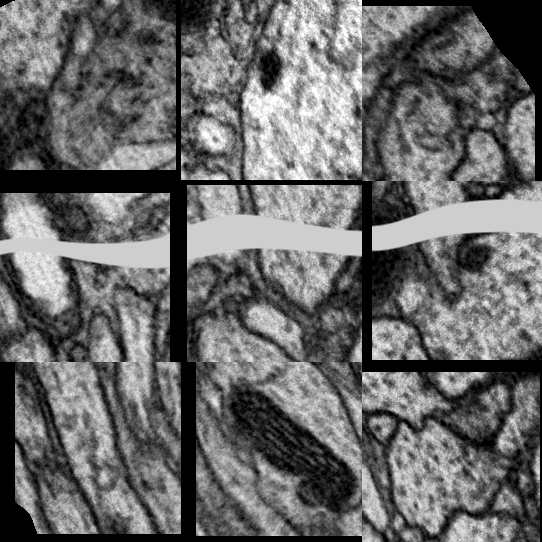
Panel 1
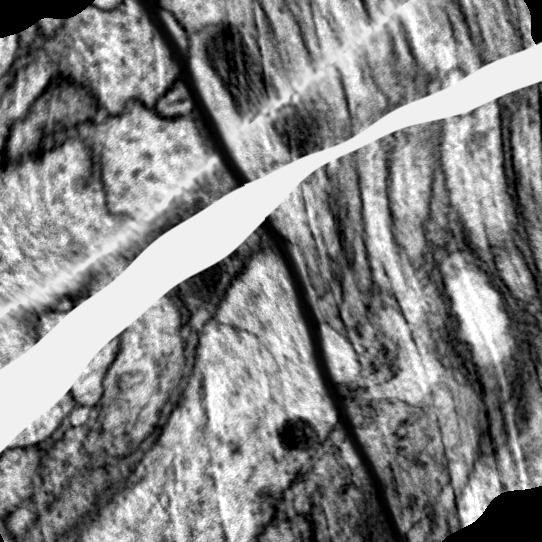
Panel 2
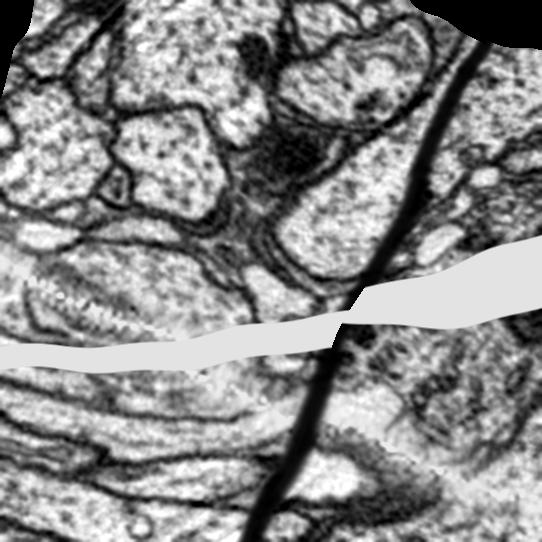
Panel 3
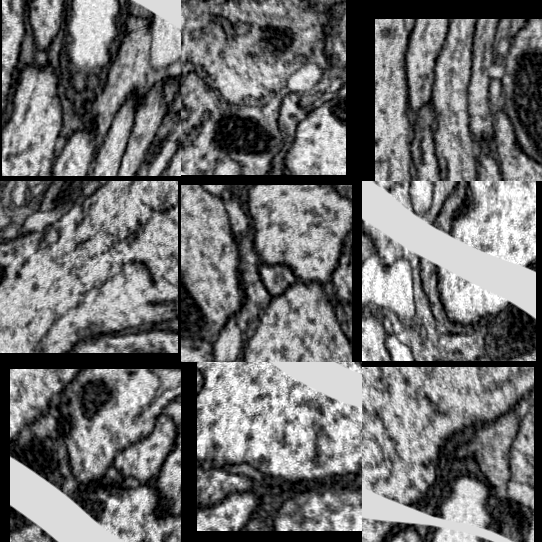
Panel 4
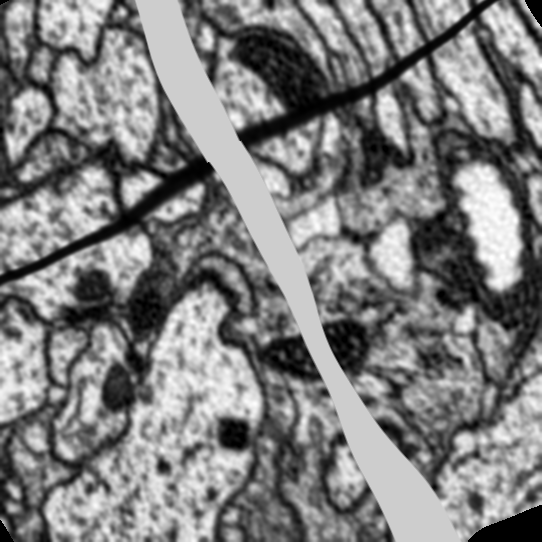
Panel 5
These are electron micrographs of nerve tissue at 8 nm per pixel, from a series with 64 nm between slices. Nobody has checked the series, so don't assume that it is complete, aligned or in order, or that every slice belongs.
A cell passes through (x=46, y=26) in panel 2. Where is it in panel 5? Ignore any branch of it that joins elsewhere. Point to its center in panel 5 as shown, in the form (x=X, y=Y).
(x=41, y=61)

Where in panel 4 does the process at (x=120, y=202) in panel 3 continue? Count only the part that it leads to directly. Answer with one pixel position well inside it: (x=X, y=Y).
(x=278, y=278)

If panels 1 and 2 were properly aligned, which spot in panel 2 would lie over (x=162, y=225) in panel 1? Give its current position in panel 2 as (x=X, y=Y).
(x=374, y=353)

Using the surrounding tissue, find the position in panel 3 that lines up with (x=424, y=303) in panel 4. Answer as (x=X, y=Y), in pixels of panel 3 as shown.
(x=282, y=268)

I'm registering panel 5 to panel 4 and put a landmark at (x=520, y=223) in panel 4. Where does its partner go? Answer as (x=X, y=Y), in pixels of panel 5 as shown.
(x=188, y=341)

